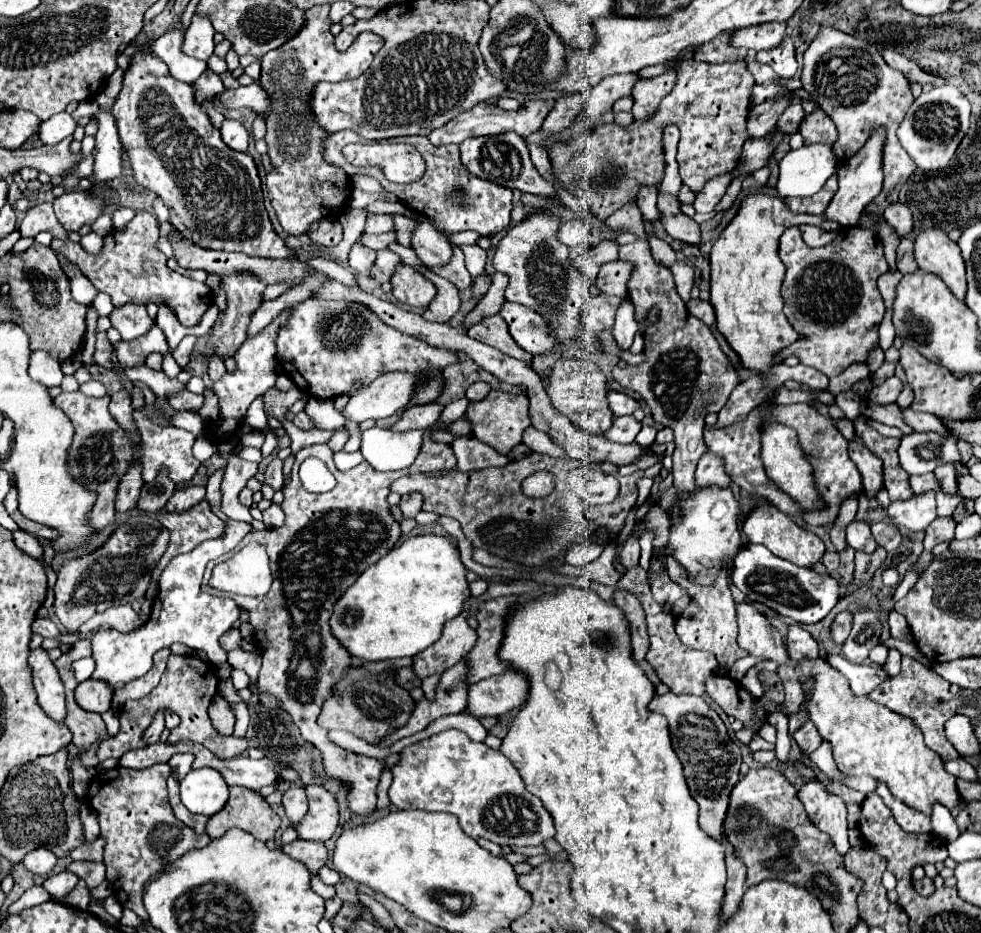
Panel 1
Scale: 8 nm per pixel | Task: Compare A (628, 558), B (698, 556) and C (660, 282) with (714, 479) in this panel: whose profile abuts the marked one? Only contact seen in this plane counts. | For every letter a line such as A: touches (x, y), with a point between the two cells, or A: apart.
A: apart
B: touches (712, 486)
C: touches (695, 469)

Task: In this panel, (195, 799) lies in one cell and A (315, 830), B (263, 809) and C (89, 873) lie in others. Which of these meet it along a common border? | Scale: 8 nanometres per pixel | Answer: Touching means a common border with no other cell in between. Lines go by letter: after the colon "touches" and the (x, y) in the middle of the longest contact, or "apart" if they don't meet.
A: apart
B: touches (224, 805)
C: apart

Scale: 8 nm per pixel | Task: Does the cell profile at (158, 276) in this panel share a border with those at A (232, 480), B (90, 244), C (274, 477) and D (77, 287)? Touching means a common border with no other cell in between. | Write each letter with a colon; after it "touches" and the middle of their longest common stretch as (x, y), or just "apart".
A: apart
B: touches (89, 251)
C: apart
D: touches (79, 271)

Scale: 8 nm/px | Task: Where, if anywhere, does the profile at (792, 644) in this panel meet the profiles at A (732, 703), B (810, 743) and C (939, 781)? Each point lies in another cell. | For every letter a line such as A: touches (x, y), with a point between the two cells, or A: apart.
A: apart
B: apart
C: touches (808, 657)

